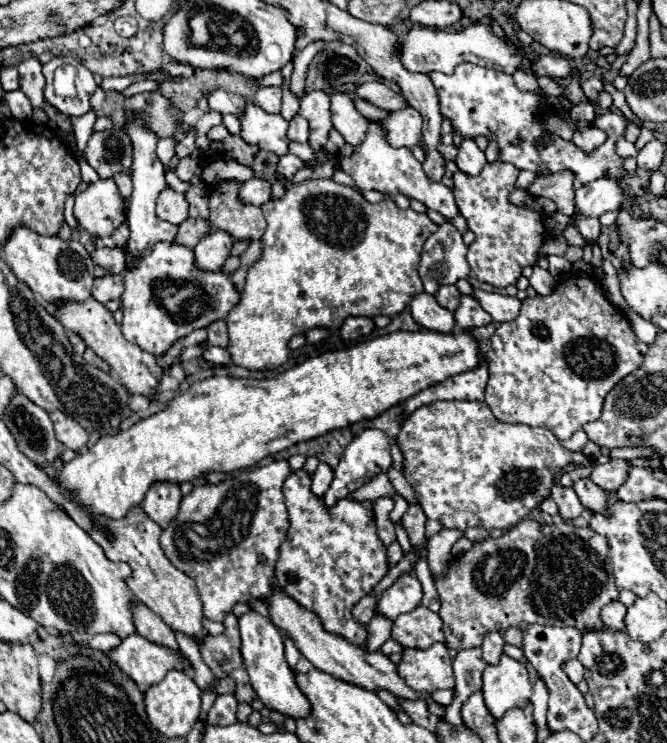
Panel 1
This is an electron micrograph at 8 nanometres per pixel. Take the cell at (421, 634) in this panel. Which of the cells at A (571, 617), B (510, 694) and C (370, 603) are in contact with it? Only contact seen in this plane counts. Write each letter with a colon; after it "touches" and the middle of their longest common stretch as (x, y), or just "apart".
A: touches (442, 626)
B: apart
C: apart

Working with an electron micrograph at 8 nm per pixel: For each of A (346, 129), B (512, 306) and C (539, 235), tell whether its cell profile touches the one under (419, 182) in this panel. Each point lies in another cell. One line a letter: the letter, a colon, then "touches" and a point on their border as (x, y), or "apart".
A: touches (363, 139)
B: apart
C: touches (455, 201)

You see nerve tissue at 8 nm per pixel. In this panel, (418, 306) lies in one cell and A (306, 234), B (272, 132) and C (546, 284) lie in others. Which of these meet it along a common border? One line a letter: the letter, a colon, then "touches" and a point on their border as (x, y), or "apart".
A: touches (412, 295)
B: apart
C: apart

